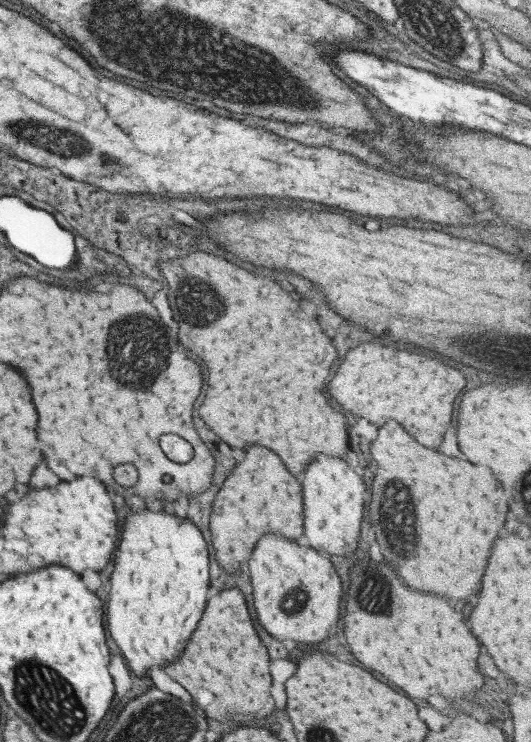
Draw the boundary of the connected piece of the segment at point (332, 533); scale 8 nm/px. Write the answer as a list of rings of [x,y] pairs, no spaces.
[[[318,456],[304,472],[304,534],[308,546],[334,556],[350,556],[358,548],[366,486],[360,475],[340,458]]]

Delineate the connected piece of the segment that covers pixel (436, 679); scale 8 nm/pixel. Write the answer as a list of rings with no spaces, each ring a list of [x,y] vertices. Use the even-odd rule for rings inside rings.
[[[360,554],[356,562],[352,562],[352,570],[348,570],[348,578],[344,578],[344,636],[352,648],[352,654],[368,668],[386,676],[394,686],[402,686],[402,690],[412,696],[426,700],[432,694],[440,694],[450,700],[462,700],[464,694],[482,688],[480,670],[478,670],[478,650],[480,644],[462,622],[462,614],[450,608],[446,598],[434,594],[422,594],[408,590],[396,572],[382,562],[380,566],[372,566],[368,562],[368,554]]]

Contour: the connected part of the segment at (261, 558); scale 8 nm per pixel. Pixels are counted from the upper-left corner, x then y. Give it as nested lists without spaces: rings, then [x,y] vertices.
[[[265,534],[255,546],[246,571],[253,586],[254,606],[264,630],[278,640],[302,644],[322,642],[340,622],[342,582],[328,558],[308,546]]]

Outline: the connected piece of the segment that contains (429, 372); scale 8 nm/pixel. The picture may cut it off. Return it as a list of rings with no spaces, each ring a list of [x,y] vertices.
[[[362,344],[348,352],[334,374],[332,384],[328,384],[330,396],[344,410],[366,418],[376,426],[384,426],[388,418],[396,420],[420,444],[432,450],[442,444],[452,422],[454,402],[464,386],[466,378],[456,368],[414,352],[402,352],[380,344]]]

